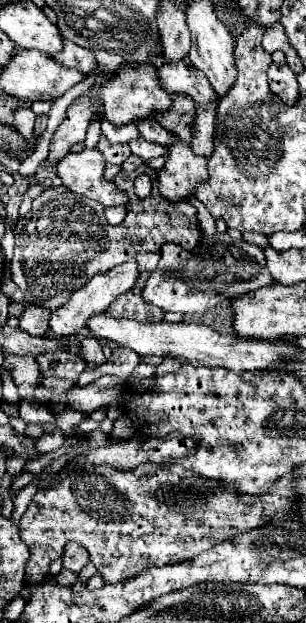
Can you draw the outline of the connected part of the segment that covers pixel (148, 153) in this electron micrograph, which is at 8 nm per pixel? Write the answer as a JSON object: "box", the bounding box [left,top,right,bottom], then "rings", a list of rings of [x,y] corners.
{"box":[129,139,169,161],"rings":[[[145,139],[131,141],[131,143],[129,143],[129,147],[131,147],[133,155],[141,157],[143,161],[149,161],[149,159],[155,159],[155,157],[163,157],[165,153],[169,153],[165,147],[161,147],[161,145],[153,145],[153,143],[145,141]]]}

